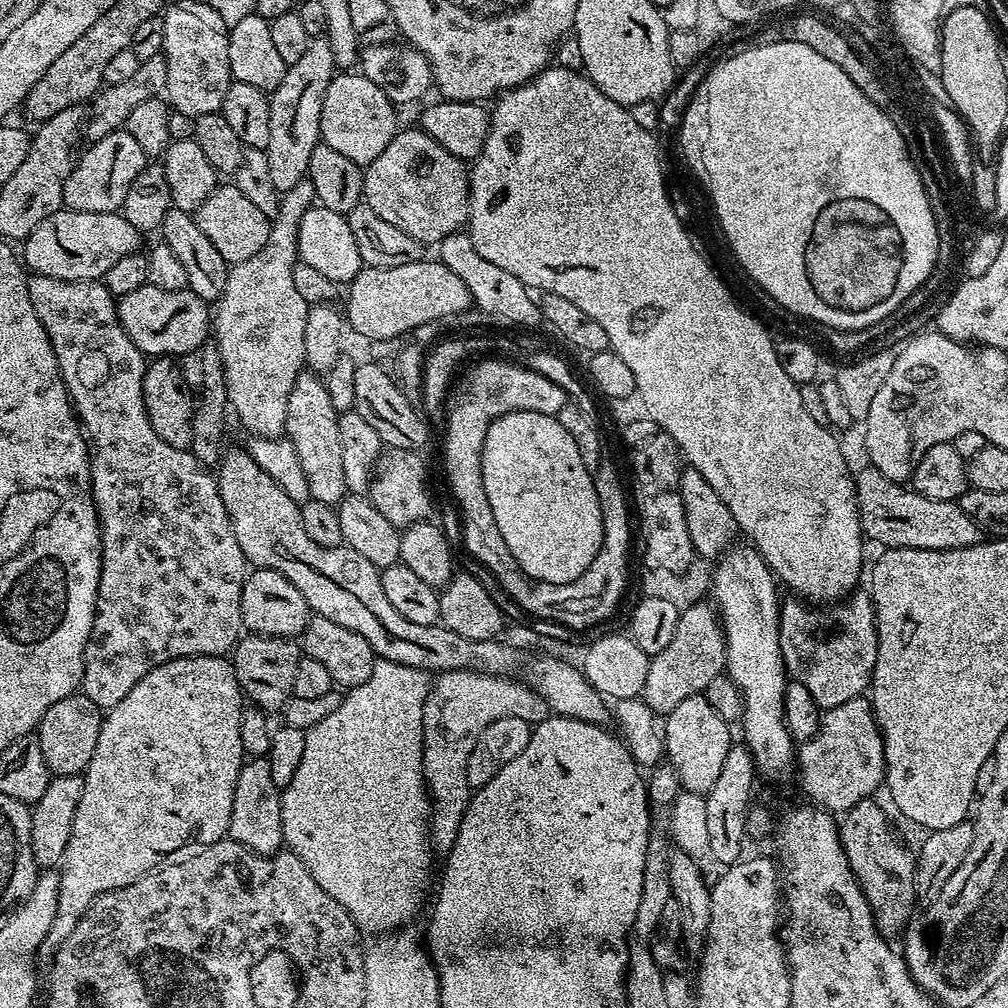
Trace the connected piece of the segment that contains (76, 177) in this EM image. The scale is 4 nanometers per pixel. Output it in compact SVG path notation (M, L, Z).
M126 130L106 134L106 138L93 140L84 153L72 165L72 173L66 178L64 207L87 212L114 212L123 206L123 199L141 170L146 165L142 146L134 134Z

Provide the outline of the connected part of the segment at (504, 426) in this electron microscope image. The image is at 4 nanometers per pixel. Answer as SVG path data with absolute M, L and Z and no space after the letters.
M511 412L490 426L482 446L482 495L490 500L494 522L510 554L526 576L545 585L574 583L602 546L603 514L595 494L593 473L583 465L579 446L557 417L537 412Z

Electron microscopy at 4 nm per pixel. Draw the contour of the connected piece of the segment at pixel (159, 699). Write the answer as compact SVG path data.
M183 656L150 670L150 674L146 674L146 678L142 678L142 682L138 682L138 686L134 686L134 690L130 690L130 694L126 694L126 698L122 698L118 706L107 709L106 715L100 722L98 746L94 746L94 758L90 758L87 768L82 773L84 778L82 798L78 798L78 810L74 810L74 826L70 826L70 842L66 846L66 854L58 865L60 889L58 906L54 910L54 922L50 922L50 930L46 930L46 938L42 938L34 957L39 967L41 964L44 970L51 969L56 951L62 946L62 942L66 942L66 938L74 934L74 926L78 926L86 910L90 910L92 903L102 894L113 892L122 886L130 886L130 882L134 882L139 876L147 876L149 872L169 863L173 857L185 850L213 844L228 836L230 810L234 806L234 786L238 782L238 770L246 759L240 733L240 723L245 707L246 700L241 693L236 672L232 669L231 659L224 656Z

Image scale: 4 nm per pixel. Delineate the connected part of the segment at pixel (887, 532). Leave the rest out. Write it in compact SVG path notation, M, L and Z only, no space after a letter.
M865 466L854 476L856 485L856 505L860 511L860 525L869 541L877 540L889 548L917 548L918 550L958 550L966 546L981 543L982 529L976 525L974 518L963 512L957 501L938 502L934 498L926 498L922 494L909 490L903 483L896 483L886 478L878 469Z

